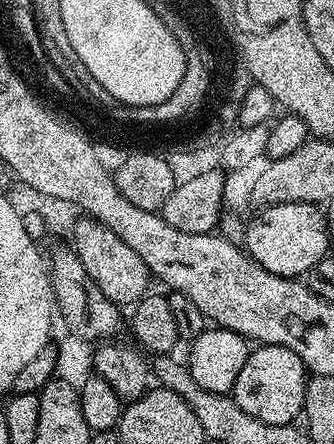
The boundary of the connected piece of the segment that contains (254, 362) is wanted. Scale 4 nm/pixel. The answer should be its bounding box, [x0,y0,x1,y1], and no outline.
[233,344,309,424]

